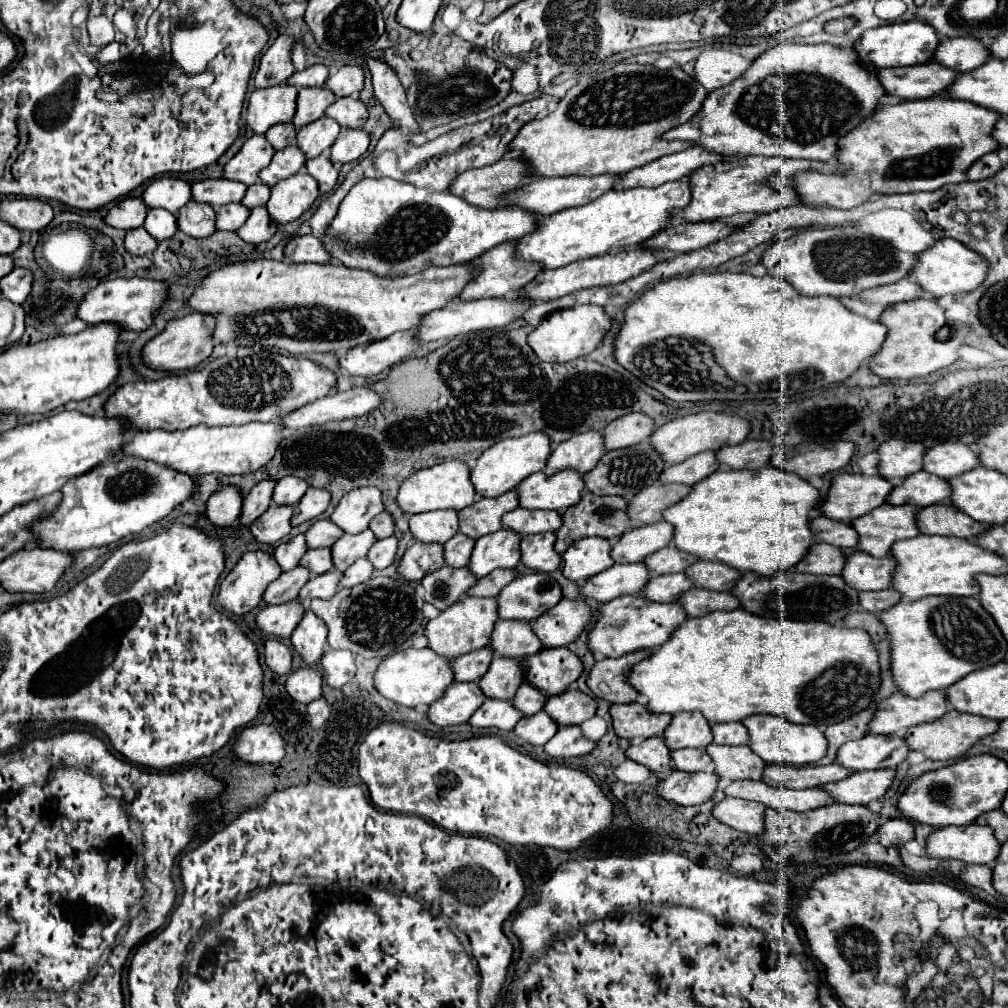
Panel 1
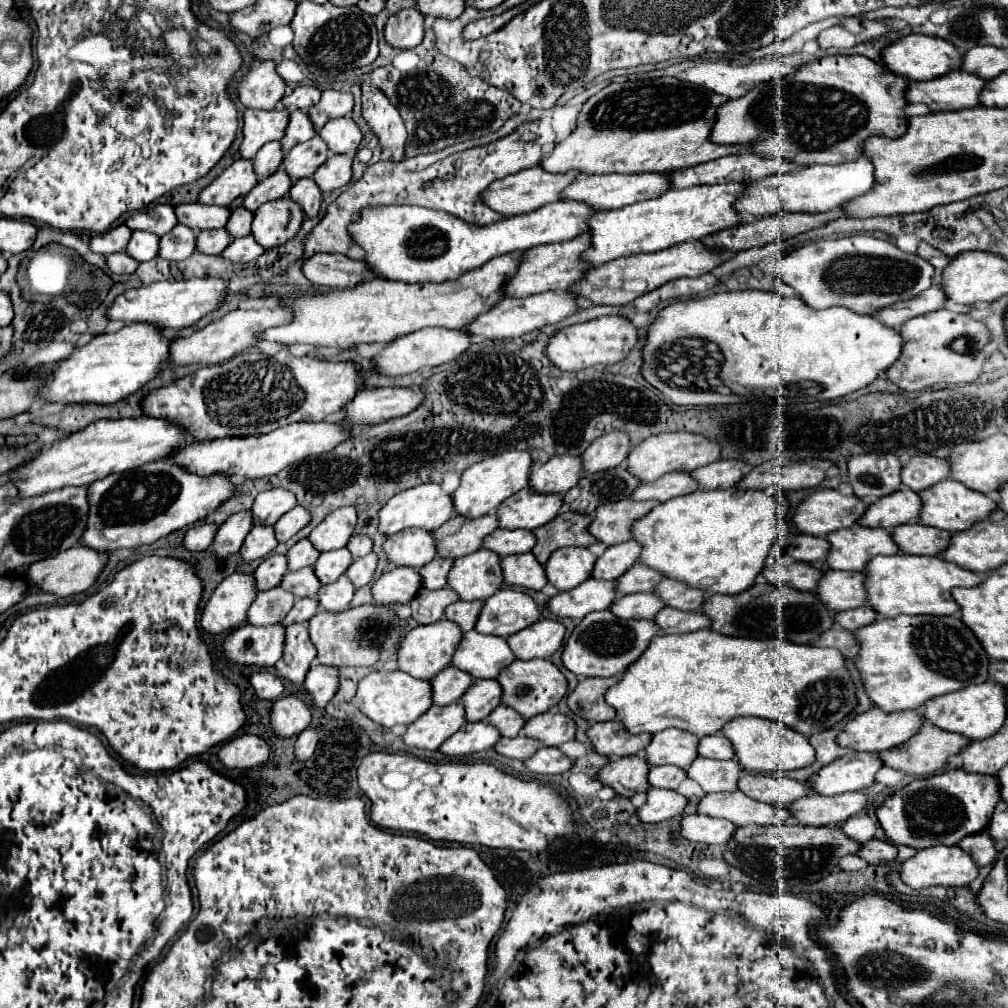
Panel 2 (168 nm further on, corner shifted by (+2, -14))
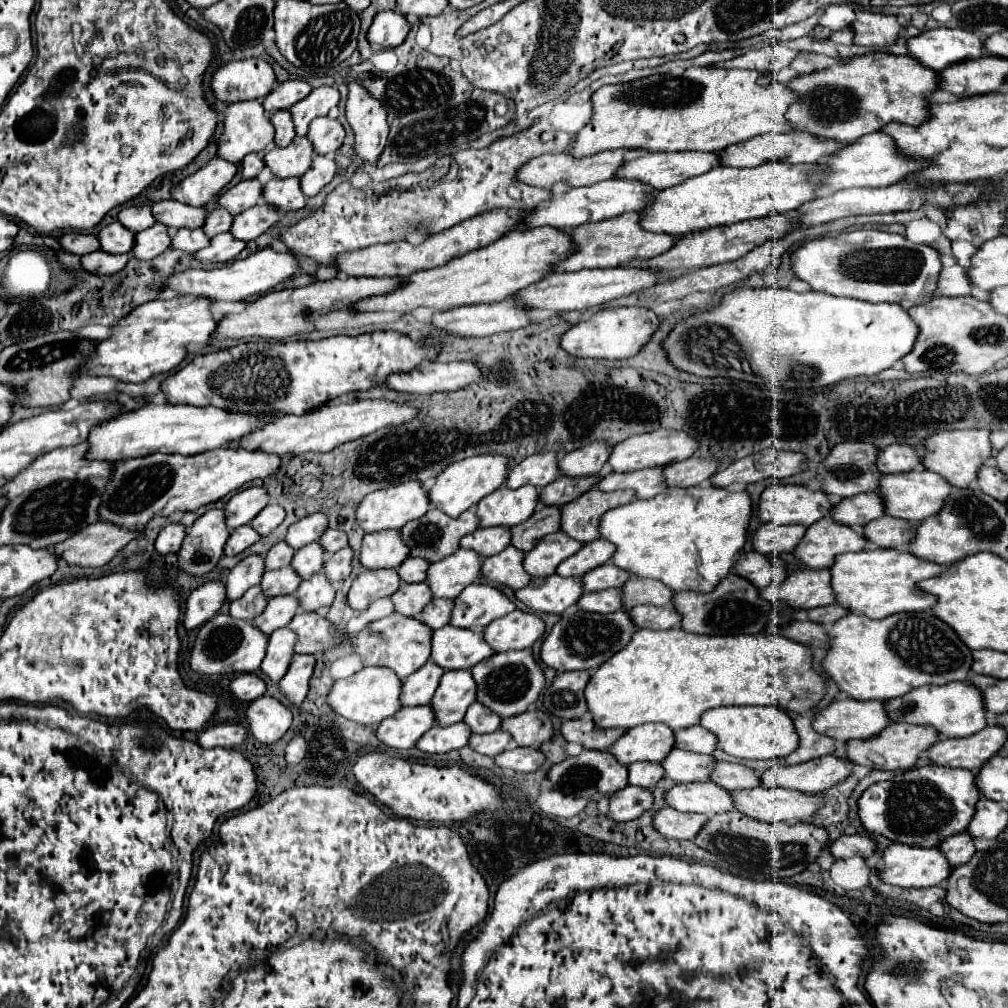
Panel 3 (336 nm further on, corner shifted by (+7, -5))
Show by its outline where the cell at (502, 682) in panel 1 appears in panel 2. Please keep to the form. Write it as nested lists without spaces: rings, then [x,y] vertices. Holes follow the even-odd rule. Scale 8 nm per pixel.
[[[474,680],[474,684],[460,698],[466,708],[466,720],[484,720],[502,702],[502,688],[496,680]]]

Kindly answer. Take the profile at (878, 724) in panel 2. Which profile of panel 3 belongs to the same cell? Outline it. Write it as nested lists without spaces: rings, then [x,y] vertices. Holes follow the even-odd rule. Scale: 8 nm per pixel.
[[[841,697],[813,717],[813,729],[837,741],[869,739],[889,725],[881,701],[855,701]]]

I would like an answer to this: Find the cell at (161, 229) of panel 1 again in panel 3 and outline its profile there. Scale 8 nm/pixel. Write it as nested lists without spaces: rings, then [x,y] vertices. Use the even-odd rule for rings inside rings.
[[[119,221],[109,223],[101,231],[97,231],[97,239],[101,251],[107,253],[129,253],[129,249],[133,247],[133,233],[125,229]]]

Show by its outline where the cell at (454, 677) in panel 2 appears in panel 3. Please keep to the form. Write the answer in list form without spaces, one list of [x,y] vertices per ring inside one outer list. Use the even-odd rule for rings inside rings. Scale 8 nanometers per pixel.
[[[427,661],[421,669],[417,669],[413,675],[409,675],[401,685],[401,705],[413,707],[413,705],[427,705],[439,685],[439,679],[443,675],[443,669]]]

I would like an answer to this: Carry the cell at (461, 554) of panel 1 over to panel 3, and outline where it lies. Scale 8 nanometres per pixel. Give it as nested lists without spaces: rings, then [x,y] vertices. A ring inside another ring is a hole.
[[[409,557],[405,563],[401,563],[397,567],[397,573],[399,573],[401,581],[405,581],[405,583],[425,581],[425,571],[427,571],[427,563],[421,557]]]

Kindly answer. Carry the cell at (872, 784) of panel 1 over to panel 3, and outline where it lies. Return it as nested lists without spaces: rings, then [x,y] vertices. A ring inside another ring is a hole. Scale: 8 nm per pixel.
[[[737,789],[729,791],[735,811],[745,817],[767,821],[767,823],[799,823],[811,817],[821,805],[819,795],[805,795],[789,789]]]

